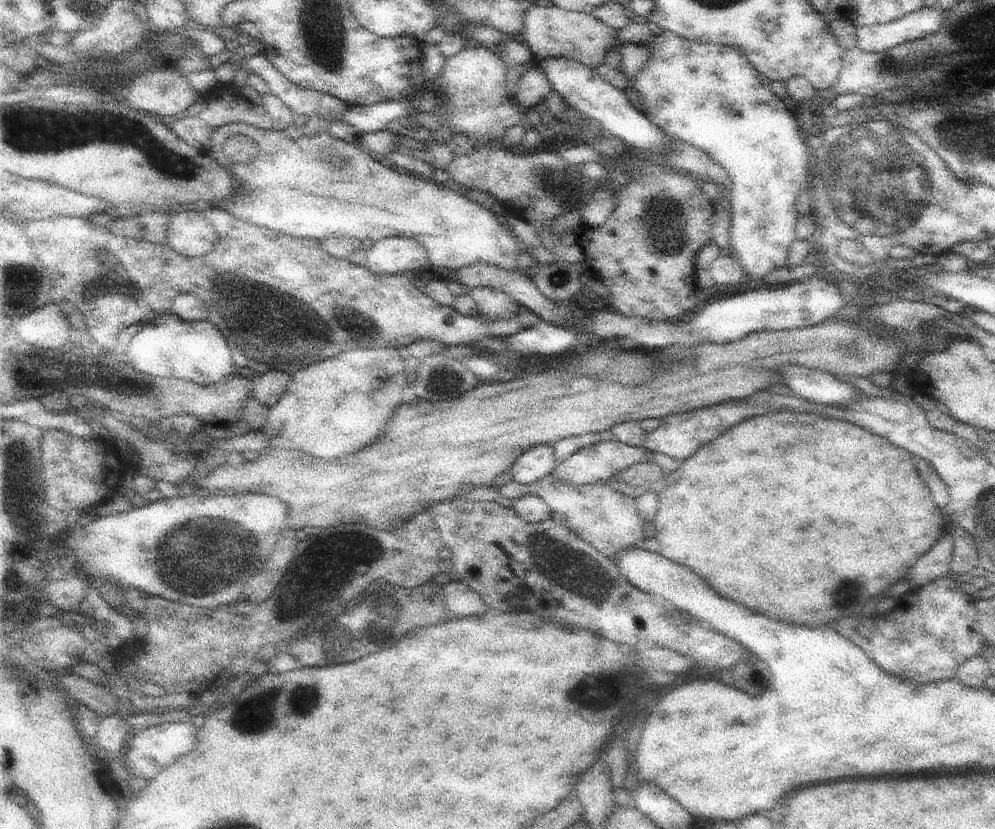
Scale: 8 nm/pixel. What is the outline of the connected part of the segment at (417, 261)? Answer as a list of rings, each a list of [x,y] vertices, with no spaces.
[[[384,237],[366,252],[364,266],[376,276],[416,275],[429,269],[427,250],[412,237]]]

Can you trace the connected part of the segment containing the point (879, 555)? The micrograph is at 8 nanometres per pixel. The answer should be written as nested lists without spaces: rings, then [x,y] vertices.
[[[775,411],[743,420],[722,436],[702,445],[689,459],[680,462],[680,466],[664,478],[658,489],[660,506],[653,523],[662,556],[690,568],[722,598],[768,618],[810,628],[830,625],[842,616],[854,617],[868,611],[871,599],[878,601],[894,584],[909,578],[914,564],[934,548],[949,527],[947,515],[934,502],[931,490],[918,474],[910,452],[858,425],[814,413]]]

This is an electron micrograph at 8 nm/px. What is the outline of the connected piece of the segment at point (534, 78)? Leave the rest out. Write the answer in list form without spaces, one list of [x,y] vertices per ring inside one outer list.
[[[536,65],[527,68],[517,83],[517,101],[523,109],[536,106],[538,102],[545,100],[550,92],[552,86],[548,78]]]

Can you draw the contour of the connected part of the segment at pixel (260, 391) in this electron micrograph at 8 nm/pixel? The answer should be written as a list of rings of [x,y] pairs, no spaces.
[[[269,370],[252,380],[252,396],[264,406],[274,406],[281,399],[282,393],[289,387],[292,379],[292,376],[286,372]]]

